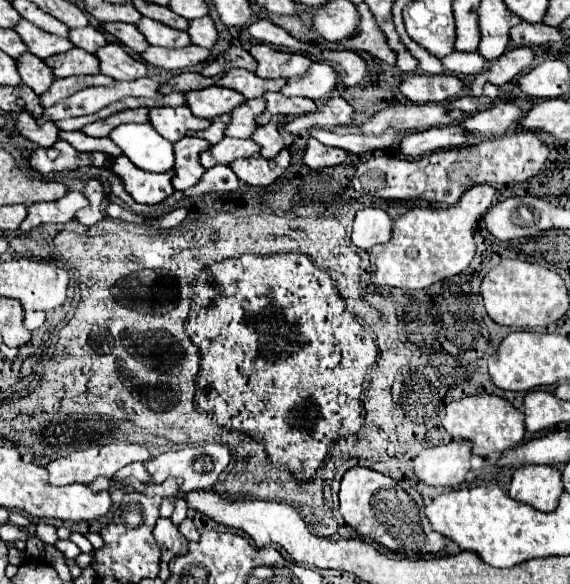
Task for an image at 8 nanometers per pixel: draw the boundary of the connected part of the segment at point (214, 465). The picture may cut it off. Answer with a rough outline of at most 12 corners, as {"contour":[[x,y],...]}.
{"contour":[[223,444],[169,450],[145,462],[155,484],[213,488],[231,460]]}

